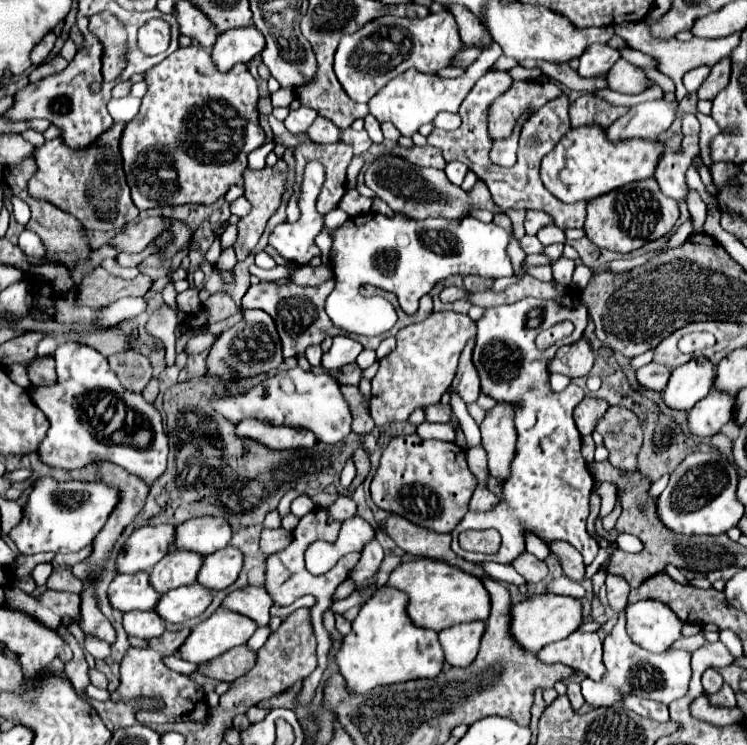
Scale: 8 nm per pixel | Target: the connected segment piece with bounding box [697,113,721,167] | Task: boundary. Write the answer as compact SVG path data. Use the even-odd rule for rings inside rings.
M697 113L697 119L699 119L699 123L701 124L699 134L700 155L703 157L703 163L707 167L711 167L713 165L713 159L711 159L711 141L715 139L715 136L721 130L717 127L717 123L711 117L707 117L707 115Z

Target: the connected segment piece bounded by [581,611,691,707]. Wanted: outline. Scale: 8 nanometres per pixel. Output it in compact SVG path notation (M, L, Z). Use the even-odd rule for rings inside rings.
M621 611L615 627L605 637L605 653L603 653L605 675L601 681L583 679L583 683L581 683L583 697L591 707L611 707L615 703L621 703L623 697L629 693L669 705L671 701L675 701L687 693L689 679L691 679L689 661L691 661L691 653L687 653L687 651L669 649L669 651L659 653L659 655L643 651L627 635L626 612Z

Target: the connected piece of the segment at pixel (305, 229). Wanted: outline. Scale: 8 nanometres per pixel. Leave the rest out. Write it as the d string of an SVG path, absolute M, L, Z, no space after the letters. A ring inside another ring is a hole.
M309 161L305 165L305 171L303 171L303 183L301 183L301 193L299 193L299 211L301 211L301 217L299 221L295 223L281 223L273 229L273 233L269 235L269 245L273 245L287 261L291 263L299 263L299 265L305 265L309 263L313 257L321 255L319 249L315 247L313 239L319 231L323 231L323 217L317 213L316 201L319 197L319 191L321 191L321 185L325 181L325 169L319 161Z

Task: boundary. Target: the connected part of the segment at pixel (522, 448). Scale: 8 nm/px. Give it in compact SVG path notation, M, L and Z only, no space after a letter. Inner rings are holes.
M565 291L563 297L559 299L535 299L535 297L525 297L521 301L515 301L511 305L499 305L499 307L491 307L485 311L485 315L477 321L477 345L473 351L473 363L479 371L481 377L481 391L493 391L493 399L497 401L509 401L509 403L517 403L517 413L515 413L515 429L517 429L517 449L515 449L515 457L511 461L511 475L507 481L503 481L503 499L497 501L495 509L481 513L481 511L469 511L465 515L465 519L453 529L451 537L451 549L467 559L467 561L495 561L495 563L511 563L513 559L517 559L523 551L525 551L525 533L533 533L535 537L539 537L543 543L551 543L551 541L567 541L571 543L585 559L585 563L593 563L593 559L597 557L599 545L593 537L589 537L585 523L589 517L589 491L593 487L593 477L589 473L587 463L581 454L582 437L575 427L573 421L573 409L581 403L581 399L585 397L583 389L577 385L569 385L565 391L561 393L549 393L549 375L547 375L547 363L549 359L555 355L555 351L561 345L571 345L577 343L583 337L583 331L587 327L587 307L583 305L583 301L577 299L579 293L573 291ZM559 321L571 321L575 325L575 331L571 337L567 337L567 341L557 343L549 349L537 349L535 345L535 337L543 331L553 327ZM467 529L497 529L501 533L501 547L497 553L493 555L483 555L483 553L469 553L463 551L459 547L459 533L467 531Z

